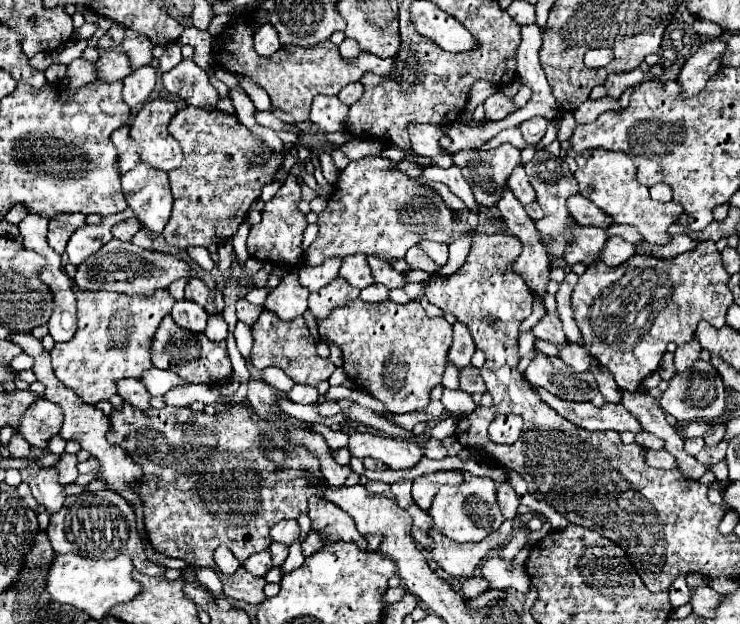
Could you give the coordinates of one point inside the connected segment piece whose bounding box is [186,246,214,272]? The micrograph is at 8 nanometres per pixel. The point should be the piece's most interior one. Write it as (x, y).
(201, 256)

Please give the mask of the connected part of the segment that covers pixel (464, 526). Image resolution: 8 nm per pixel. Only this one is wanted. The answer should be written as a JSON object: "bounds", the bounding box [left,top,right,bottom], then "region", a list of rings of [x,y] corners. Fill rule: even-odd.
{"bounds":[430,478,504,542],"region":[[[470,478],[460,486],[442,486],[440,492],[436,494],[432,508],[430,508],[430,516],[434,518],[434,528],[440,528],[450,540],[454,542],[480,542],[484,540],[490,532],[498,530],[500,524],[504,522],[504,516],[498,508],[498,500],[496,500],[496,484],[490,478]]]}

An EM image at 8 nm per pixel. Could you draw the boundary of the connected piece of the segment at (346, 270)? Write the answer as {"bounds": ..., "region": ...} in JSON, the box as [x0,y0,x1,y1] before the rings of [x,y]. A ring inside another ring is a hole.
{"bounds":[340,254,374,288],"region":[[[366,254],[346,256],[342,262],[342,268],[340,268],[340,276],[346,278],[346,282],[356,288],[366,288],[366,286],[374,284],[374,276],[372,276],[372,270],[370,270],[366,258],[368,258]]]}

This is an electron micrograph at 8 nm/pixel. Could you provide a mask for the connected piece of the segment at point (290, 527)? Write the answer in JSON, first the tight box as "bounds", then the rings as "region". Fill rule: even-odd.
{"bounds":[270,520,300,544],"region":[[[282,520],[270,530],[270,538],[274,542],[286,542],[292,544],[300,534],[300,524],[298,520]]]}

